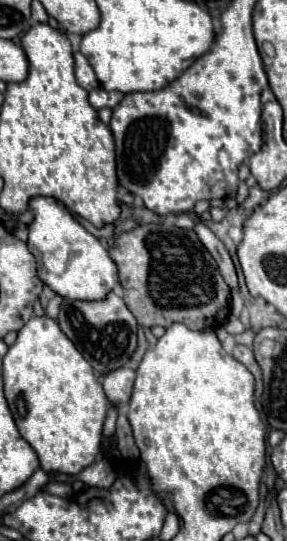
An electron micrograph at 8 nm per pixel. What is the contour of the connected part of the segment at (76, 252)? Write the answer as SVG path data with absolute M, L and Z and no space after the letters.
M32 198L34 222L28 226L28 248L38 262L38 276L56 294L68 300L104 300L118 284L118 268L106 248L72 214L58 206L54 198Z

